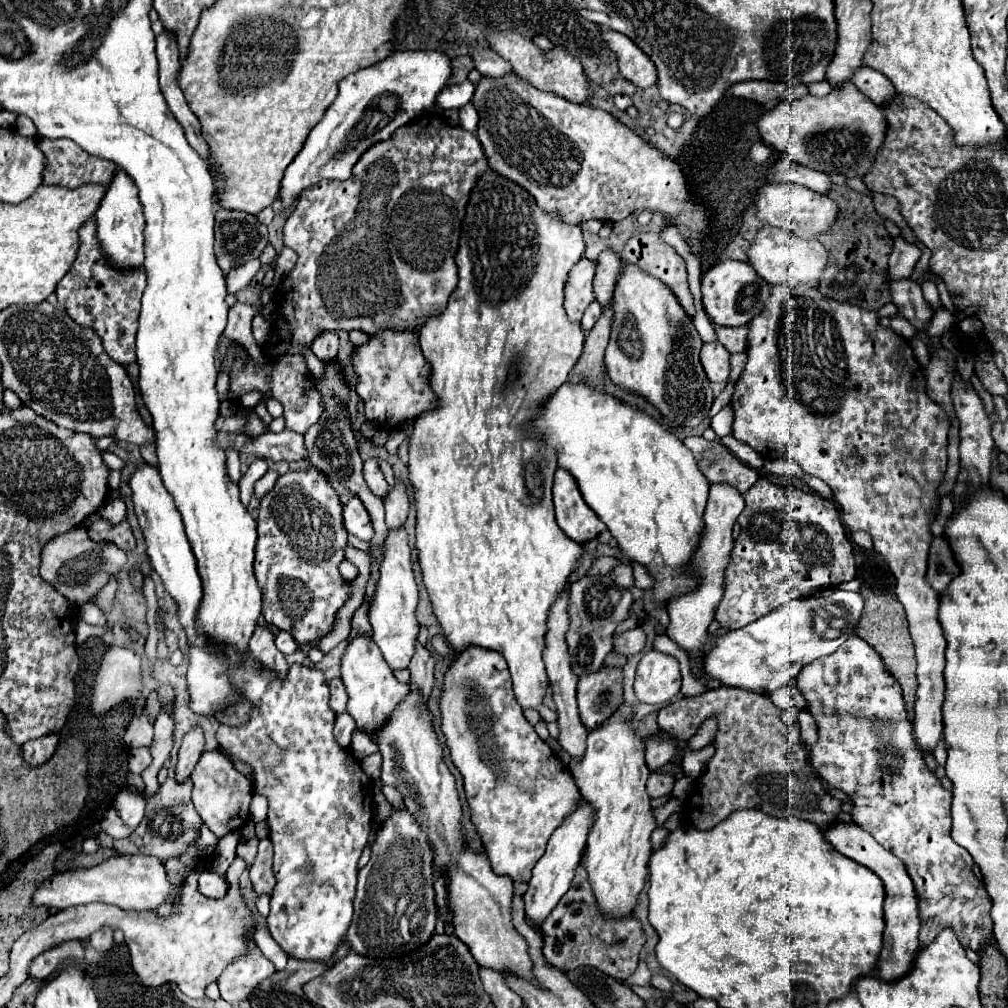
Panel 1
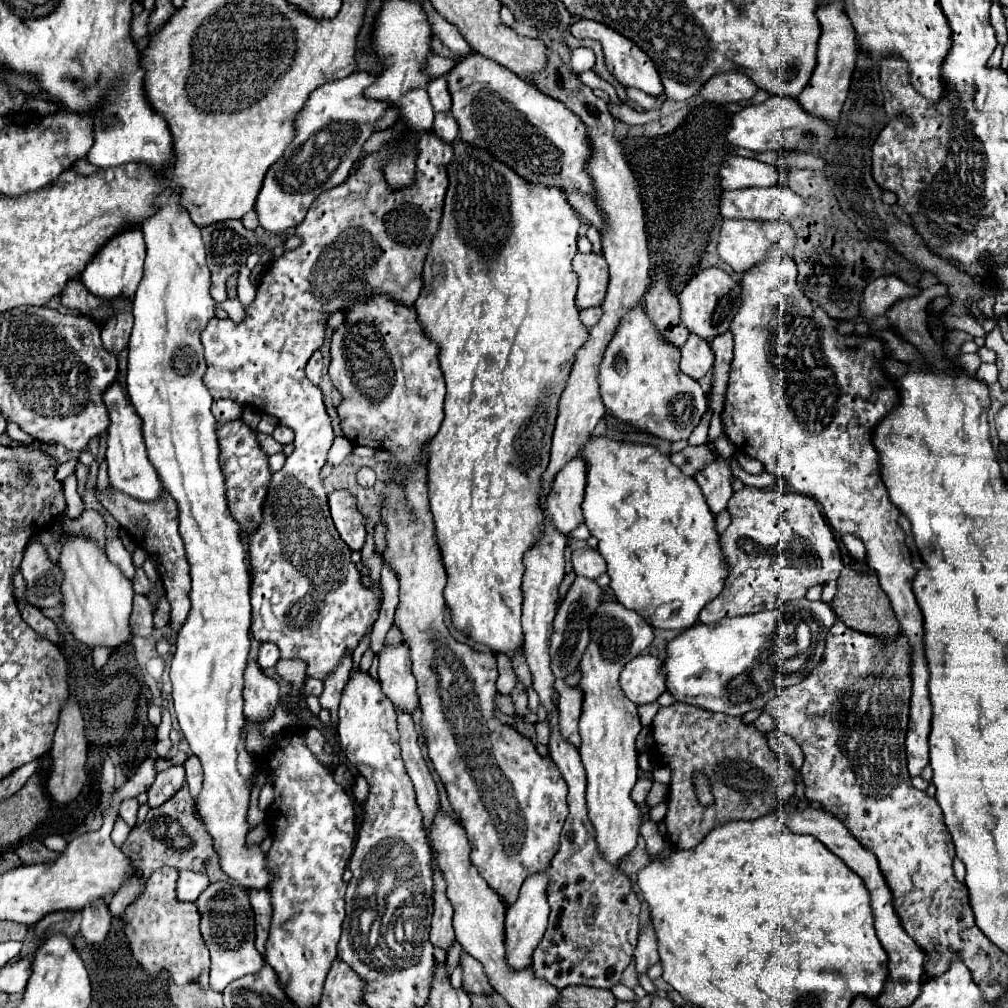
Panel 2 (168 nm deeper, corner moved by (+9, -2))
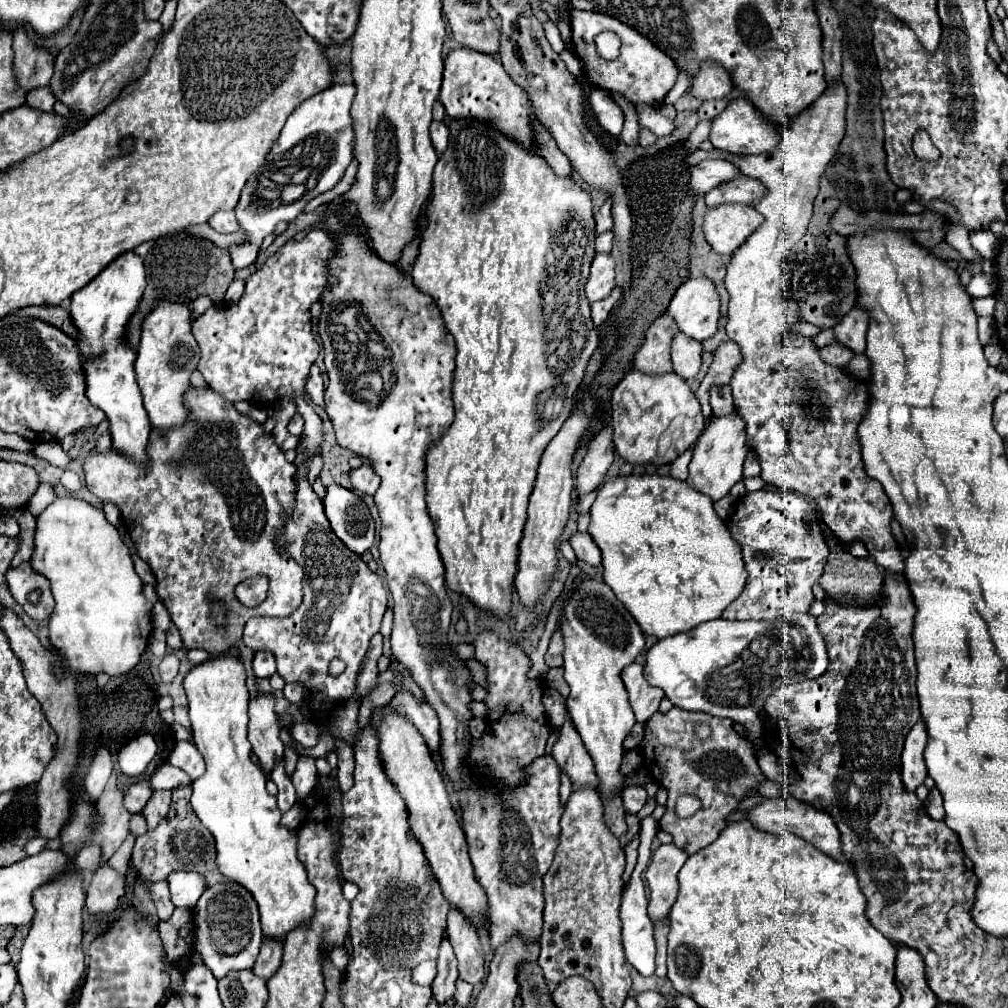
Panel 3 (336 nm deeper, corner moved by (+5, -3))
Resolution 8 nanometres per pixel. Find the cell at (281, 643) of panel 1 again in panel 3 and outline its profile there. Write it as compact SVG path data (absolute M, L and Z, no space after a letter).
M257 651L253 657L255 679L265 679L275 673L275 657L269 651Z

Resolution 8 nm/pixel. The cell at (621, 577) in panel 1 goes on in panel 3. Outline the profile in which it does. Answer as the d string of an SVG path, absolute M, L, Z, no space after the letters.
M577 531L575 535L571 535L569 543L571 543L577 559L581 559L581 561L585 561L593 567L601 565L601 549L595 545L595 541L591 539L589 533L579 533Z

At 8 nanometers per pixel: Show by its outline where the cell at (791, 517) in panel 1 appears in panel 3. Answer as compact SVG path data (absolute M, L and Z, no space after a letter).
M753 491L737 501L729 531L741 545L749 579L743 593L723 611L723 619L773 621L807 611L815 599L811 587L823 575L829 555L813 503L789 491Z

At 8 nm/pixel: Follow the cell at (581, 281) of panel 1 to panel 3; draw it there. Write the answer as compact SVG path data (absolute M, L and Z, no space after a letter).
M597 253L591 265L591 275L587 281L587 289L585 295L589 299L589 303L601 301L605 297L609 297L609 293L615 287L615 259L613 255L601 255Z

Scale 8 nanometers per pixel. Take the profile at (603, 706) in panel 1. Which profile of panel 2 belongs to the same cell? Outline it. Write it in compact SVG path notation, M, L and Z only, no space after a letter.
M563 680L555 682L559 690L559 726L565 740L569 740L573 746L581 744L579 732L577 732L577 720L581 716L583 708L583 692L581 688L571 688Z

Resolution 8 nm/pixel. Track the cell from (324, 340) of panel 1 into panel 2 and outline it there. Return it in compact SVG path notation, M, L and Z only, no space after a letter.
M317 350L309 362L307 362L307 378L313 382L313 384L319 384L321 380L321 370L323 370L323 354L321 350Z

